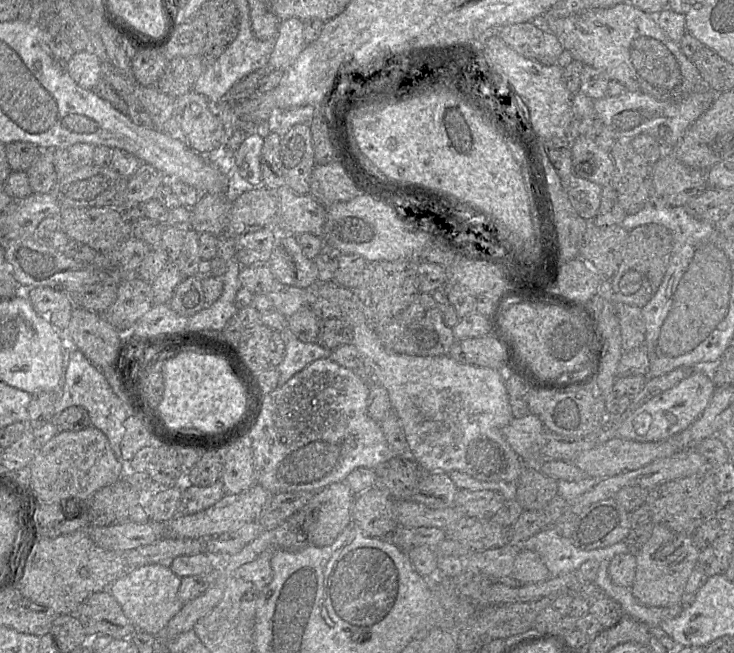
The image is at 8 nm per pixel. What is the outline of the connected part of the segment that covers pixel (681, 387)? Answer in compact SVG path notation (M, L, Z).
M696 369L673 387L654 396L637 409L629 411L617 430L617 436L639 442L672 439L689 427L702 414L715 390L716 385L709 369Z

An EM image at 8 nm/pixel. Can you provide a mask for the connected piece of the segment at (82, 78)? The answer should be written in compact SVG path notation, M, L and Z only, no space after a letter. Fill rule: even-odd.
M90 49L76 52L67 62L71 78L81 87L93 90L102 78L102 62Z

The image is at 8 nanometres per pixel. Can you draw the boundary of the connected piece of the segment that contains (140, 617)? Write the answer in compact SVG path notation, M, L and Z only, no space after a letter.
M150 564L127 570L107 590L119 603L136 630L160 635L171 618L183 607L184 603L179 598L180 585L181 578L173 573L168 565Z

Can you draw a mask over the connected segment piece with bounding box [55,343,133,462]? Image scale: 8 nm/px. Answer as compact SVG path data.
M66 343L66 367L61 389L57 392L55 417L71 406L86 409L90 425L105 434L115 457L122 462L120 444L125 433L124 421L133 415L133 407L126 399L118 397L99 368L80 350Z

